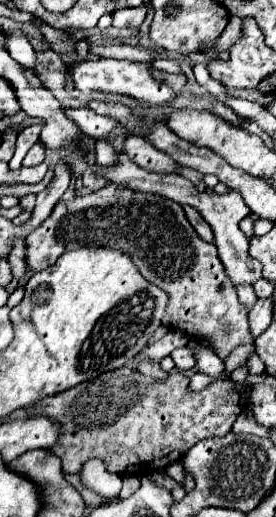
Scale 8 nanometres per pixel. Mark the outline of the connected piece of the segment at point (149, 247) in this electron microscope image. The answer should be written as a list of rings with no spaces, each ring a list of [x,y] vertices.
[[[108,182],[104,188],[88,194],[88,196],[76,196],[70,202],[60,200],[54,206],[52,214],[28,236],[26,242],[28,242],[26,262],[28,262],[28,268],[36,270],[36,272],[54,266],[62,254],[76,250],[76,248],[122,250],[124,254],[128,254],[132,258],[138,272],[146,280],[150,280],[152,284],[156,284],[158,288],[162,288],[168,294],[168,306],[166,306],[166,312],[162,318],[162,324],[168,330],[184,330],[194,340],[210,336],[218,350],[218,356],[222,360],[226,360],[228,354],[236,346],[240,346],[244,342],[254,342],[254,338],[250,336],[250,330],[248,330],[248,308],[238,302],[236,290],[234,290],[232,282],[228,280],[224,266],[220,264],[216,246],[200,240],[196,230],[186,220],[182,206],[172,200],[166,200],[166,198],[150,194],[150,192],[136,192],[136,190],[120,186],[116,182]]]

